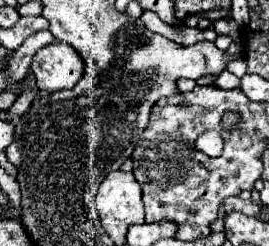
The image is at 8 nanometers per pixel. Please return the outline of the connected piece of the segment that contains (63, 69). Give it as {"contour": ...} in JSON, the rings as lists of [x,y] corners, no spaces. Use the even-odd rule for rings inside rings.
{"contour":[[[52,43],[36,51],[30,65],[40,91],[72,89],[84,75],[84,61],[68,43]]]}

